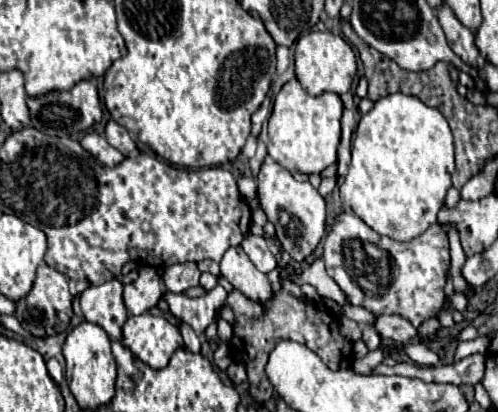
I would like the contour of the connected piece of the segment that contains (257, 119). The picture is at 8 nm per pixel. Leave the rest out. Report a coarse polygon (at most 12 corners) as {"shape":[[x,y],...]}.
{"shape":[[262,106],[251,117],[251,135],[258,138],[270,109]]}

